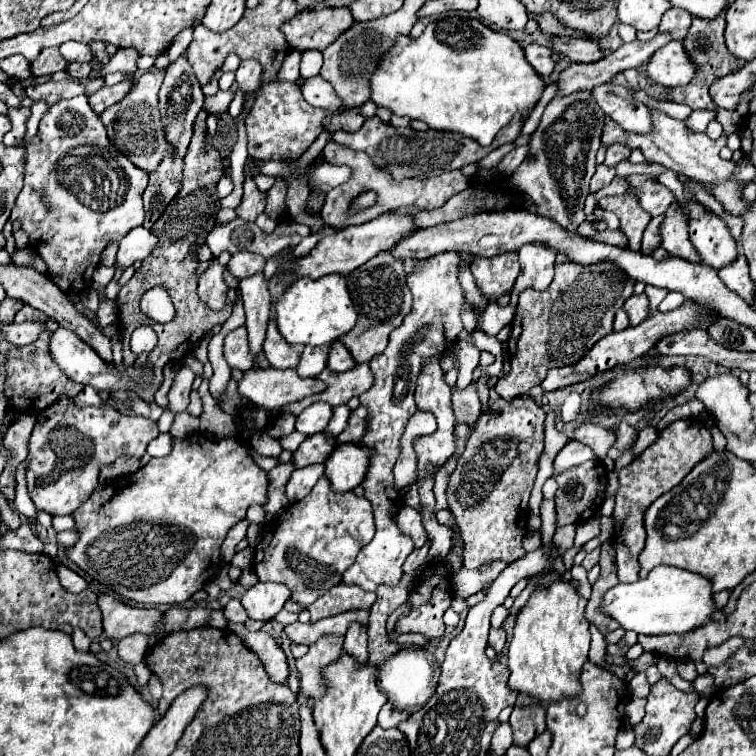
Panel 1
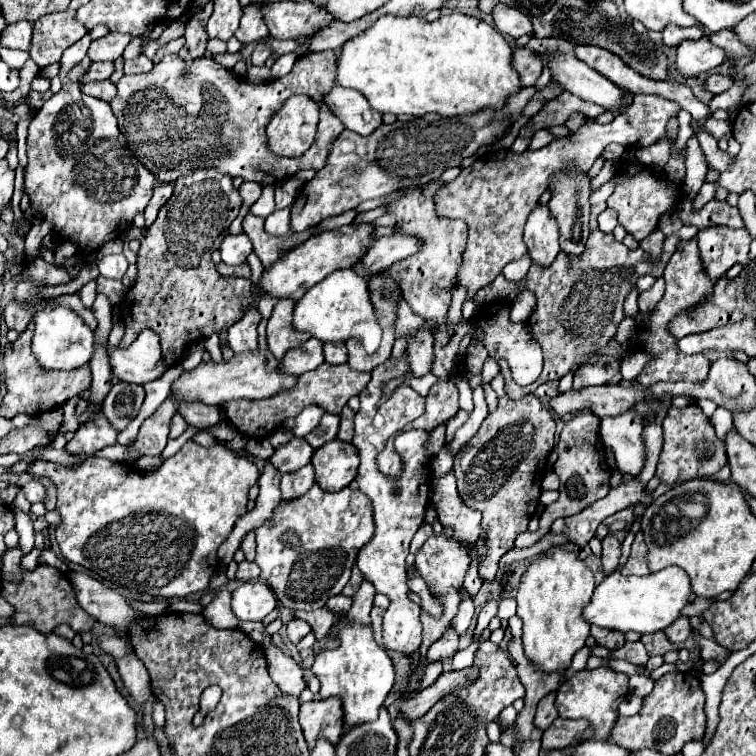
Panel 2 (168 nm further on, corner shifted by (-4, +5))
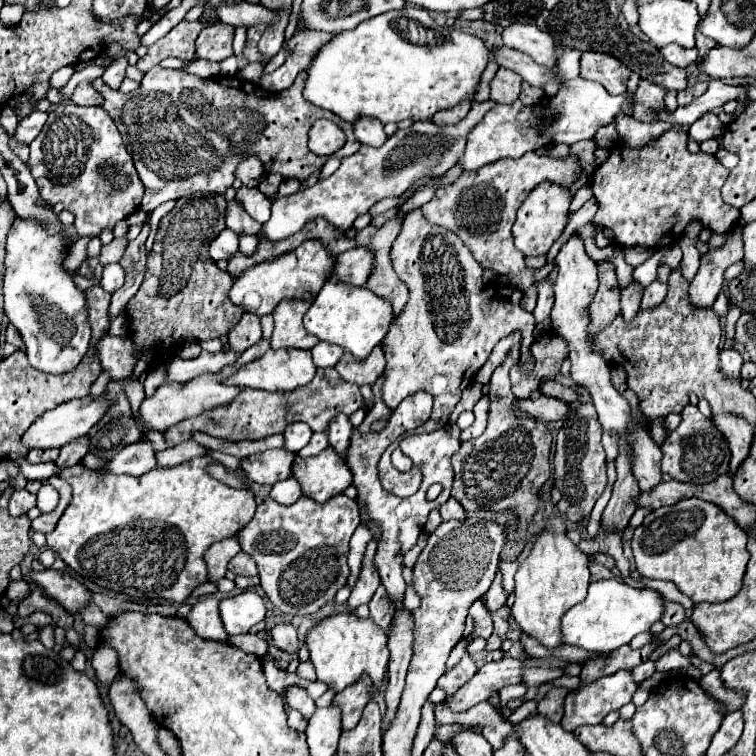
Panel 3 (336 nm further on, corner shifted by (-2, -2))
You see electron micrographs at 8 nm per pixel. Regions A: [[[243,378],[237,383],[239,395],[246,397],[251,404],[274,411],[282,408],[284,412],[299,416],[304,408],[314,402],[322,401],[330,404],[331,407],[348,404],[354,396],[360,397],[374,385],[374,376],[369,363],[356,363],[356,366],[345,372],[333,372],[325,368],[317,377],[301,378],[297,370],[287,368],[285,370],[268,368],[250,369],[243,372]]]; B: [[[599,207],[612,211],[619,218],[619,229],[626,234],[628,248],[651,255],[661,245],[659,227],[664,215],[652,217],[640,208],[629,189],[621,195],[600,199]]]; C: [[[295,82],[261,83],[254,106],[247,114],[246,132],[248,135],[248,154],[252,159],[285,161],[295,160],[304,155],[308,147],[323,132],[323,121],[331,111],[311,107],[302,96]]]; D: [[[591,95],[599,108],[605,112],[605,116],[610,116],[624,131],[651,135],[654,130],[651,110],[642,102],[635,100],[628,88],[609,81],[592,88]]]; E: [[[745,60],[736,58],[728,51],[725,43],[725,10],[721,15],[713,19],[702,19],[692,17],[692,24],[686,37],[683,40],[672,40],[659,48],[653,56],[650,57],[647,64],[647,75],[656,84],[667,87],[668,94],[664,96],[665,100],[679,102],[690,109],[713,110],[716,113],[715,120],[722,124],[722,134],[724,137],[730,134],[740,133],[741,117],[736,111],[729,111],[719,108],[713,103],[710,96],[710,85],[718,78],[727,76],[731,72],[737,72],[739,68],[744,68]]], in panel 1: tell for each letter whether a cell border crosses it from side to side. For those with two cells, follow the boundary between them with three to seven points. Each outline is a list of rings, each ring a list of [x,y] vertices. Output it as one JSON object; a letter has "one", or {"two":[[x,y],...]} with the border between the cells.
{"A":{"two":[[316,377],[326,386],[322,391],[287,403],[281,407]]},"B":{"two":[[652,217],[642,232],[639,250]]},"C":"one","D":"one","E":{"two":[[681,40],[683,48],[693,63],[694,73],[683,85],[667,88]]}}

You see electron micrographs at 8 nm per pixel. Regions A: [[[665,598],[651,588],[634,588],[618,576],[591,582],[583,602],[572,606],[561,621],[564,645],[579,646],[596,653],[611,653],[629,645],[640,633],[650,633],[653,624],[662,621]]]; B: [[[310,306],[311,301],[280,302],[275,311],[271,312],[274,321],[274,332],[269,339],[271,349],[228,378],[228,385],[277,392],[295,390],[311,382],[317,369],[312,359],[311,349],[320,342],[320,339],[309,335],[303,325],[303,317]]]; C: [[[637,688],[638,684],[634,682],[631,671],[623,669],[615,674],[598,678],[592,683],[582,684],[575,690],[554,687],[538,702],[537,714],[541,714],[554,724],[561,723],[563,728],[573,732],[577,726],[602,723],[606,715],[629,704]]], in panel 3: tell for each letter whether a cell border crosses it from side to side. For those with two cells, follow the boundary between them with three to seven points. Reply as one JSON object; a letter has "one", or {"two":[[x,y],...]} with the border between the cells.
{"A":"one","B":{"two":[[270,349],[283,347],[310,349]]},"C":{"two":[[569,690],[564,696],[561,722]]}}

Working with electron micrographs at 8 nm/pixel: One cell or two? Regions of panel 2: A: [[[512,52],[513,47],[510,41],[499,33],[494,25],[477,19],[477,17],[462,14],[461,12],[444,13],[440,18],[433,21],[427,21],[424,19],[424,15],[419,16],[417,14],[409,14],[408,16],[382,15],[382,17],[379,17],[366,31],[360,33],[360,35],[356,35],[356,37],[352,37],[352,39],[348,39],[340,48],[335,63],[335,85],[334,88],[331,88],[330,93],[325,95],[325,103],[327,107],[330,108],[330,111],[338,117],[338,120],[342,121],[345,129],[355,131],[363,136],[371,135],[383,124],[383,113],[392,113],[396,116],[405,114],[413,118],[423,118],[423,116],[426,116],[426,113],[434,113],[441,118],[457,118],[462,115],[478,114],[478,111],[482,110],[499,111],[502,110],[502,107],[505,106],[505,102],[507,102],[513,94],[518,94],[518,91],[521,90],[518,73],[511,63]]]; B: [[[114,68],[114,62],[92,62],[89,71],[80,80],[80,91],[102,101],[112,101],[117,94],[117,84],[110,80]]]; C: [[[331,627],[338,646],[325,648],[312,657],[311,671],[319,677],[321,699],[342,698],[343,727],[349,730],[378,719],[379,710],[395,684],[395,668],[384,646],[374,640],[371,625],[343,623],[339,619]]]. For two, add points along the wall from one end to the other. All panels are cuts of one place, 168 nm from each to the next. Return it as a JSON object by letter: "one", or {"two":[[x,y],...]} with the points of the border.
{"A":{"two":[[335,84],[354,88],[381,114]]},"B":{"two":[[109,80],[87,80],[80,83]]},"C":"one"}

